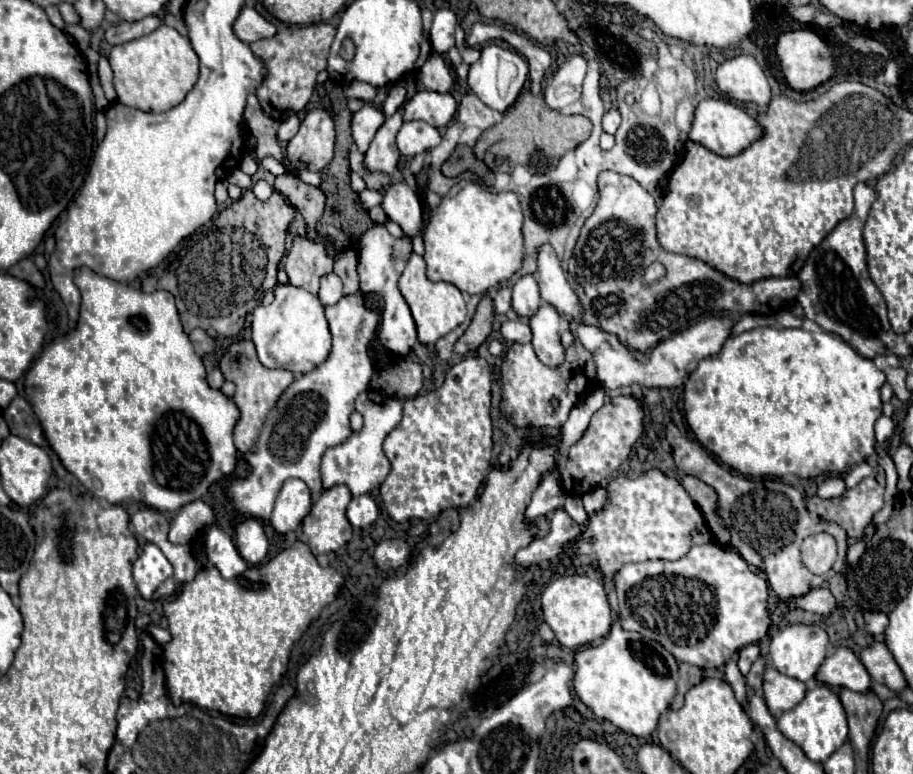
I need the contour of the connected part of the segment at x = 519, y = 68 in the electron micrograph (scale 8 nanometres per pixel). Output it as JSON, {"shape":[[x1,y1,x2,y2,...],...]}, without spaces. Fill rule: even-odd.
{"shape":[[488,44,488,46,482,48,480,60,470,66,468,86,488,108,504,112,516,100,516,96,520,94,520,90,526,82,526,76,528,76,528,64,520,54,516,54,508,48,496,46,496,44]]}

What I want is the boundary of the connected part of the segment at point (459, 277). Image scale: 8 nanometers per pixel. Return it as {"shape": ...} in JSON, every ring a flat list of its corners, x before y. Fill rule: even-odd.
{"shape":[[460,180,438,204,430,216,422,234,426,252,424,260,428,266,428,278,432,282,454,284,464,294,486,294,488,288,508,280,522,266,522,210,514,192,492,194,484,186,472,180]]}

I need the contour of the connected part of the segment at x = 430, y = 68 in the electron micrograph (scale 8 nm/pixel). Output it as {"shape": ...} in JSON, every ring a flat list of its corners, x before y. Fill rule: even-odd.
{"shape":[[432,54,426,64,420,68,420,82,424,84,426,90,434,90,434,92,450,92,454,78,450,68,446,66,446,62,442,60,442,56]]}

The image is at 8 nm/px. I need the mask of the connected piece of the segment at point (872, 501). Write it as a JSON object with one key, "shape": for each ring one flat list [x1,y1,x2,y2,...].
{"shape":[[868,476,856,488,846,490,840,498,820,500,818,496,812,496,806,506,820,518,838,522,848,532,848,536,856,540,864,536,864,528,882,508,882,496,884,488,874,480,874,476]]}

